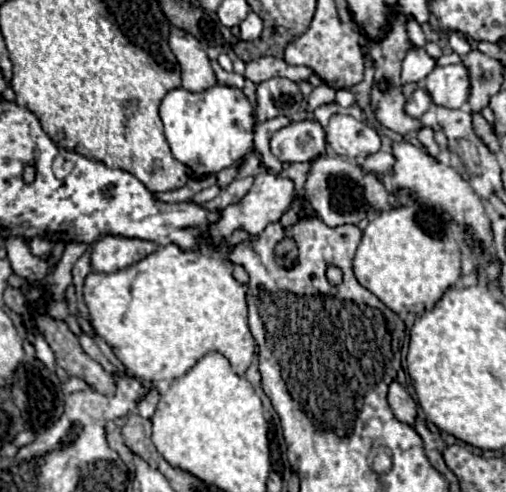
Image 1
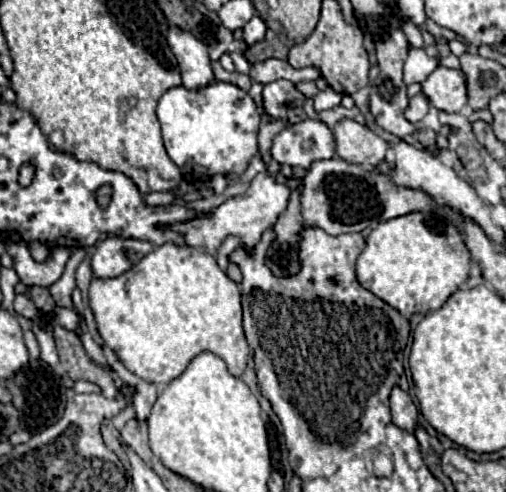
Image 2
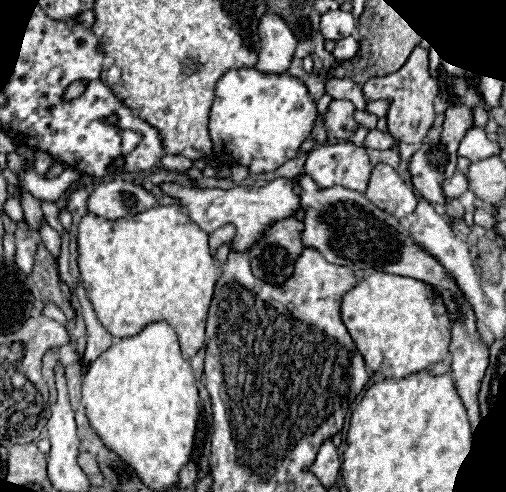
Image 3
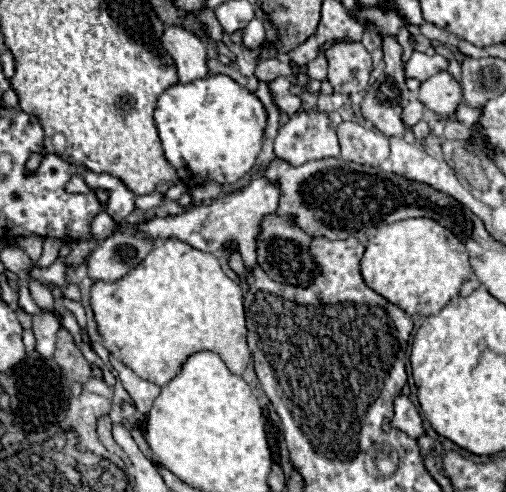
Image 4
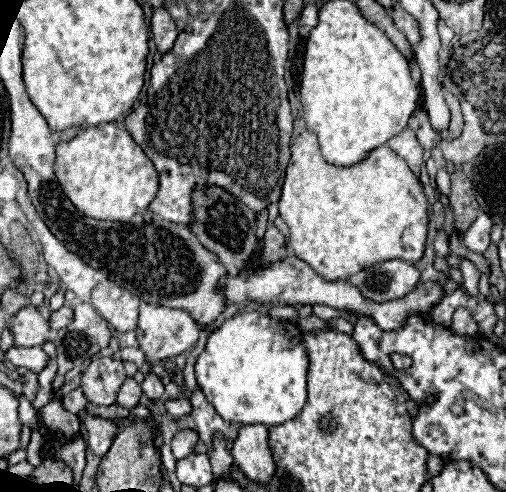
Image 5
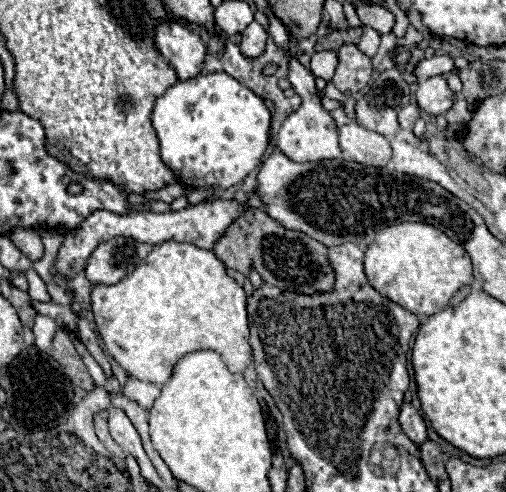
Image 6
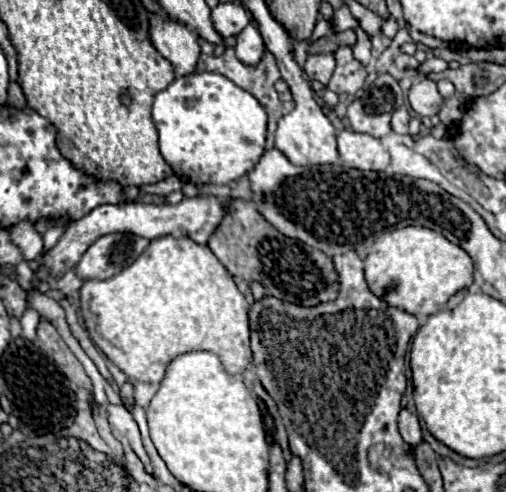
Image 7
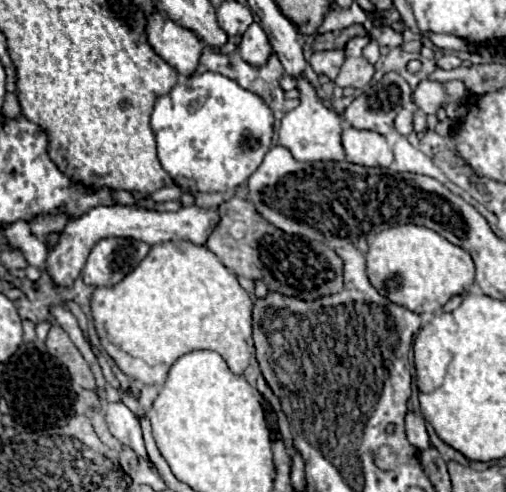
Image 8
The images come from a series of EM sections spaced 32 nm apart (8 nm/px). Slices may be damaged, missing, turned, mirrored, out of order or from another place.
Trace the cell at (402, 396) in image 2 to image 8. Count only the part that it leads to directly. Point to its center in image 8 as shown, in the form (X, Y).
(415, 426)

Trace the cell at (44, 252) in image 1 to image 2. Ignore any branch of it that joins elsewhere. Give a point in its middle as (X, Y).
(39, 251)

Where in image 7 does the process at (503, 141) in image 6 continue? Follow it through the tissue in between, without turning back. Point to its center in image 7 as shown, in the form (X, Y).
(490, 139)

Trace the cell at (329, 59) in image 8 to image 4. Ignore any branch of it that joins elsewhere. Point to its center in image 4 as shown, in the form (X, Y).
(318, 70)

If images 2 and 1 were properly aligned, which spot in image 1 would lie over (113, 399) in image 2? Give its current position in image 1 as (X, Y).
(114, 398)

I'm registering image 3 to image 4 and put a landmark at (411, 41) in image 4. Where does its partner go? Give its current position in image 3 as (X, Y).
(478, 119)

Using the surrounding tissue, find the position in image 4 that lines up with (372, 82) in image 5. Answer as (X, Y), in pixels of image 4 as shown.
(195, 440)

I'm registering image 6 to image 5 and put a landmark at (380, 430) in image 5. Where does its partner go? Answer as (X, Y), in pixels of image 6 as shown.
(72, 115)

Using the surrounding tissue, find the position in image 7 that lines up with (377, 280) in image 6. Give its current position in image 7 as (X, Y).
(376, 286)

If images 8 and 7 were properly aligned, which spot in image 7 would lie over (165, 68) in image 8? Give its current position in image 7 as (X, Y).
(163, 65)

